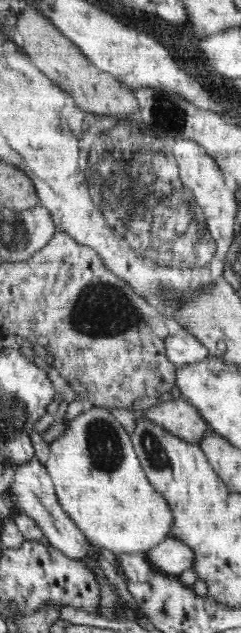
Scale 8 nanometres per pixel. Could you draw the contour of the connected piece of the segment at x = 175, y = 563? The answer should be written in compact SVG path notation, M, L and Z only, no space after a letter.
M173 536L165 538L157 546L150 548L144 553L144 557L155 572L167 576L179 576L190 568L194 561L193 551Z

